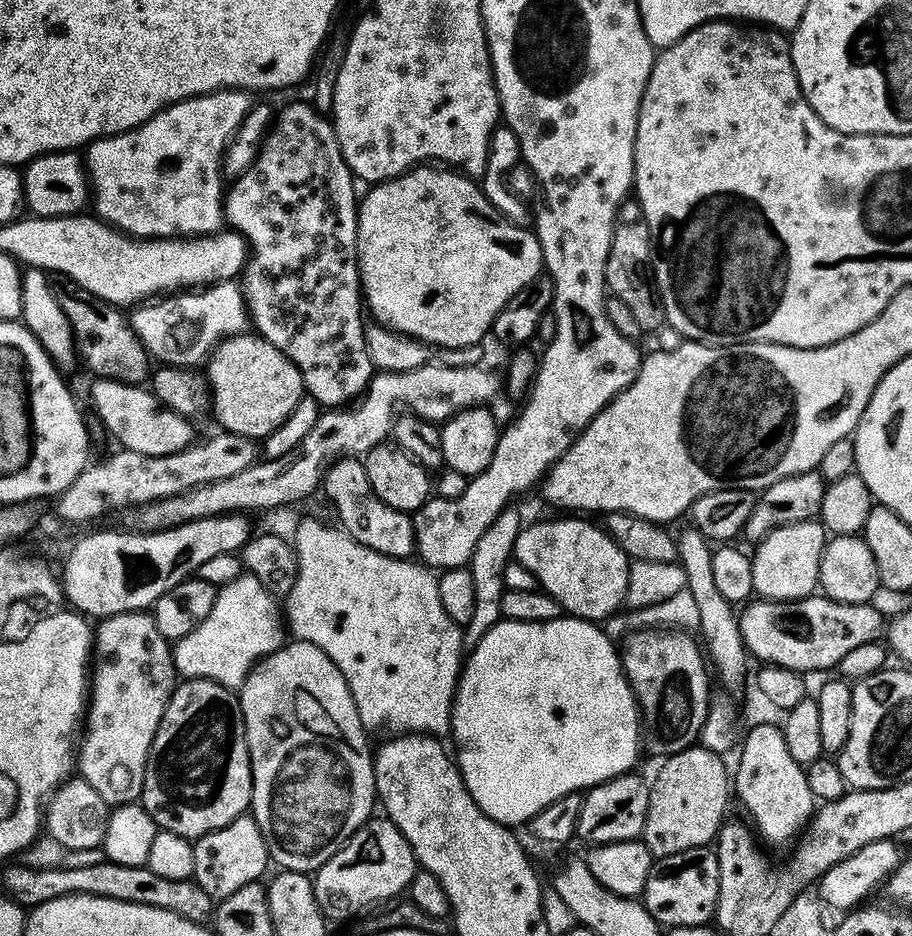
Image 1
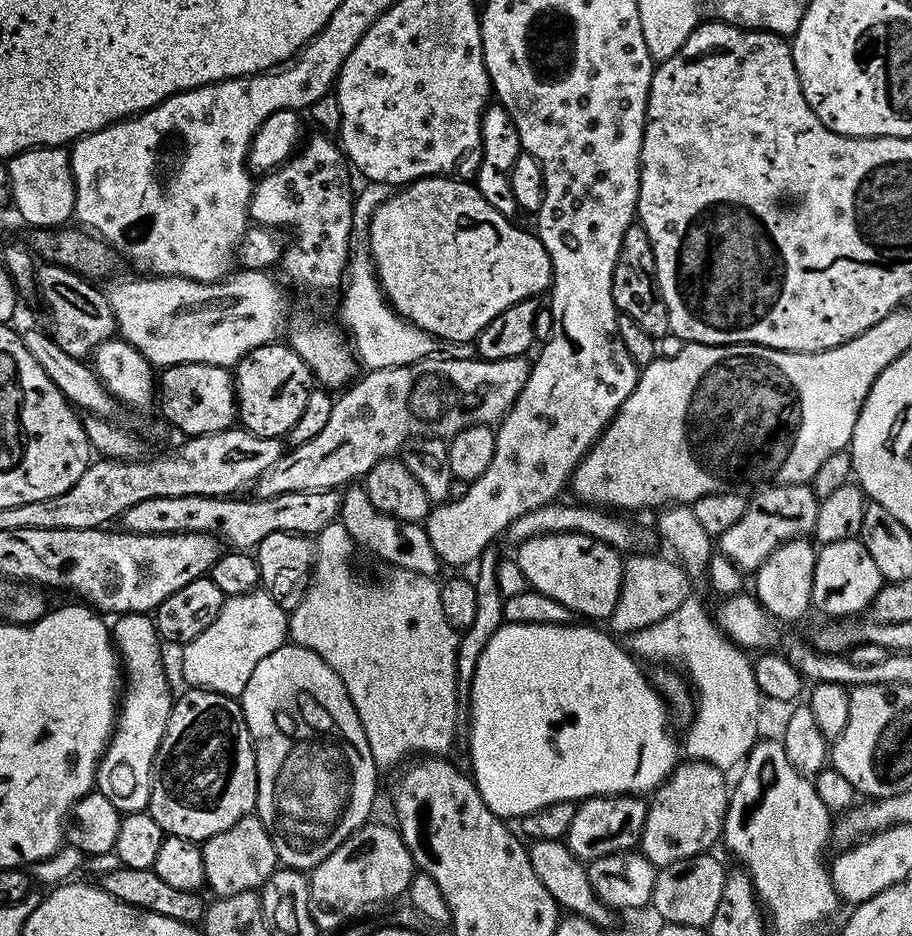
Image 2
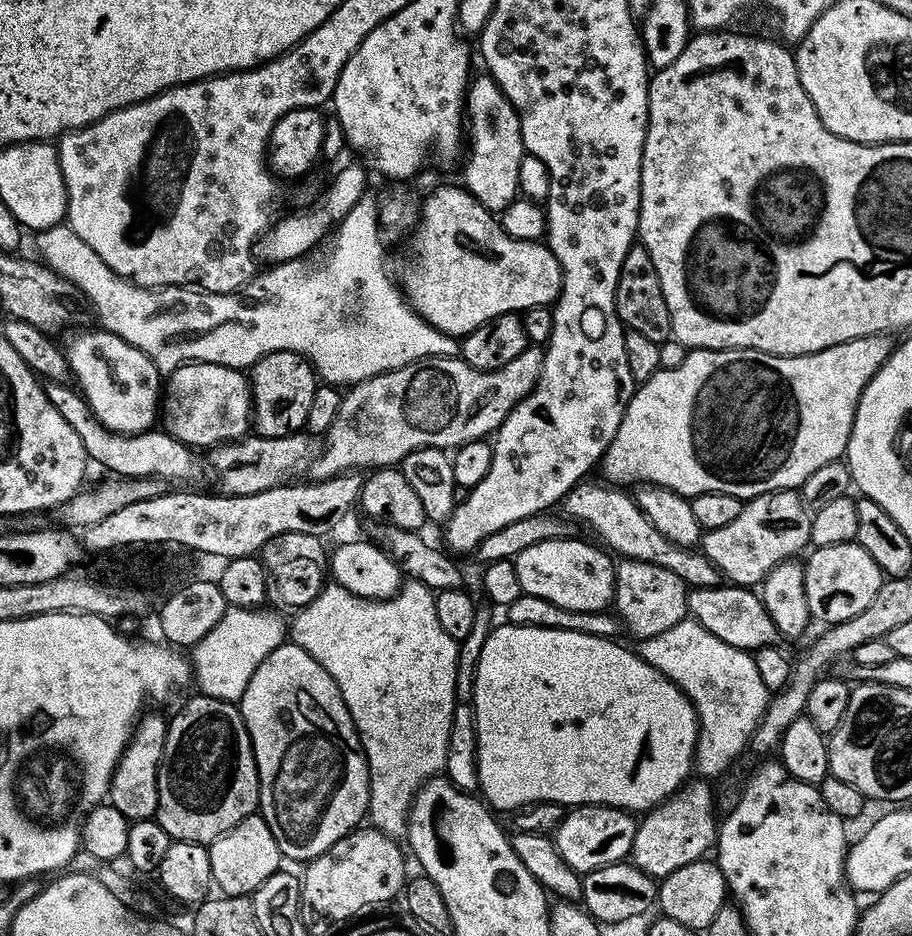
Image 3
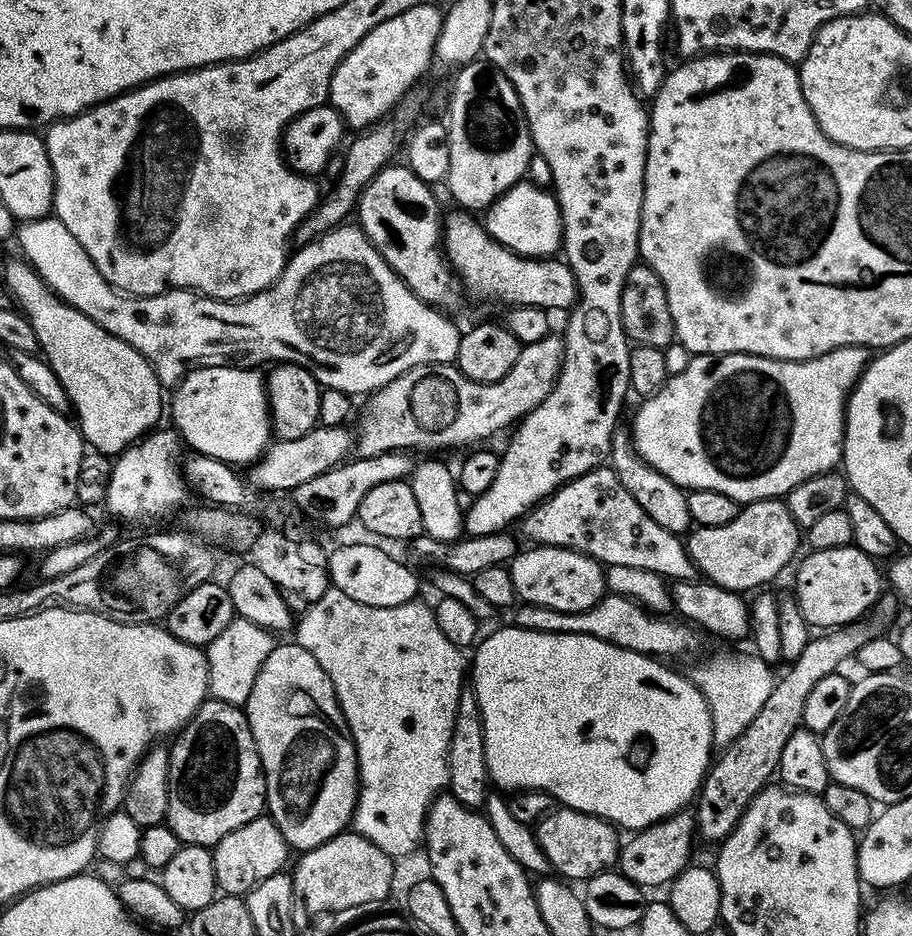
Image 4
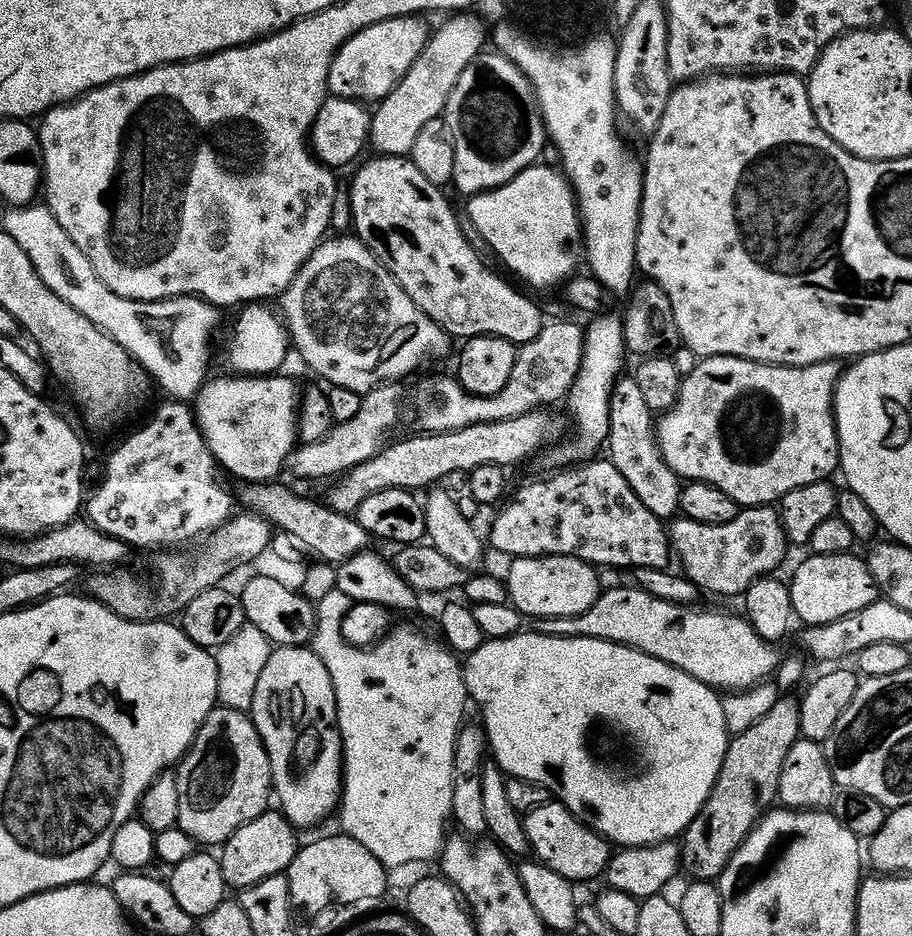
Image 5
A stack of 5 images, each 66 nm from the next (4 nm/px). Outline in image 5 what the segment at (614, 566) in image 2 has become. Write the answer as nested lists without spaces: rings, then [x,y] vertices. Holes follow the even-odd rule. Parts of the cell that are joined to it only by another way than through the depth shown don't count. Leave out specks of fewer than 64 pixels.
[[[517,556],[506,575],[508,599],[528,618],[582,614],[600,596],[597,569],[577,556]]]

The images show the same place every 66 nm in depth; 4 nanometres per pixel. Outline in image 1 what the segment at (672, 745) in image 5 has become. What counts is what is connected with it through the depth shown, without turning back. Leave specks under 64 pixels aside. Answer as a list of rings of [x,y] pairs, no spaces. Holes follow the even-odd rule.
[[[565,615],[558,620],[547,620],[546,622],[514,622],[513,620],[505,620],[501,618],[490,631],[485,634],[481,640],[471,648],[467,653],[466,659],[463,661],[460,670],[460,679],[456,681],[456,697],[452,699],[452,727],[450,729],[450,736],[456,739],[456,744],[460,749],[454,752],[454,759],[460,769],[460,777],[464,780],[466,790],[470,790],[470,798],[474,798],[474,802],[485,814],[496,821],[497,824],[505,826],[517,826],[516,824],[523,825],[525,822],[532,819],[534,814],[538,814],[546,806],[550,806],[550,802],[554,802],[558,798],[562,798],[571,792],[580,792],[606,782],[615,776],[622,776],[625,772],[633,771],[637,766],[636,759],[639,758],[640,752],[642,753],[642,721],[640,718],[640,706],[636,702],[636,695],[632,693],[631,686],[628,685],[628,679],[624,677],[624,668],[620,664],[620,653],[617,645],[607,634],[604,633],[603,627],[597,626],[593,621],[581,620],[574,616]]]

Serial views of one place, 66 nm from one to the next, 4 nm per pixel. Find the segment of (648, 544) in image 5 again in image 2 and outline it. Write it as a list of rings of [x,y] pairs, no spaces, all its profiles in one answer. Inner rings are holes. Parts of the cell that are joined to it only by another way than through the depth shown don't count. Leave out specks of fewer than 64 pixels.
[[[811,483],[806,484],[773,484],[759,489],[748,500],[748,506],[729,530],[718,538],[718,553],[708,563],[706,582],[721,597],[737,595],[743,588],[742,576],[737,568],[749,572],[760,568],[762,562],[778,547],[788,540],[801,539],[813,533],[817,524],[819,500],[814,494]],[[726,557],[732,561],[728,560]]]

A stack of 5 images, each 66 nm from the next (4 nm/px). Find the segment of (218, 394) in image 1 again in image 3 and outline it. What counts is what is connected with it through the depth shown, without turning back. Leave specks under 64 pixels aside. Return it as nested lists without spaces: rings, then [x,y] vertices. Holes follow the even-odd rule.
[[[297,352],[266,354],[250,369],[252,424],[255,435],[266,438],[293,436],[307,425],[310,402],[318,387],[316,369]]]

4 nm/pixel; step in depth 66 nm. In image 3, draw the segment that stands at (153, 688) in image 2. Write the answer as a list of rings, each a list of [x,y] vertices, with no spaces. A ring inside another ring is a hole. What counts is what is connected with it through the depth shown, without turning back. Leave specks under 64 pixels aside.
[[[150,712],[141,715],[108,787],[107,799],[129,822],[153,819],[158,806],[158,770],[164,762],[168,720]]]

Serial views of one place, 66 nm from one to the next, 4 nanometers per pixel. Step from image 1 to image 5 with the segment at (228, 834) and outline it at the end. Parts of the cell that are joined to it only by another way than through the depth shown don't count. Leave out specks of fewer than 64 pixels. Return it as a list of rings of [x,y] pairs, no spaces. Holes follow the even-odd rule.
[[[279,810],[263,812],[258,818],[238,826],[238,830],[228,836],[218,852],[225,885],[229,889],[243,890],[262,882],[262,878],[281,875],[290,866],[296,853],[296,836],[297,829],[292,827],[292,823]]]

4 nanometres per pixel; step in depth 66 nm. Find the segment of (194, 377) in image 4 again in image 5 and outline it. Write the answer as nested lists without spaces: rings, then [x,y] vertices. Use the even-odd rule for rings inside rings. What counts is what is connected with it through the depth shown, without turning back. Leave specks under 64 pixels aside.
[[[227,374],[205,379],[194,397],[194,415],[196,424],[204,436],[206,446],[212,451],[217,465],[225,473],[237,476],[240,482],[272,482],[285,467],[292,455],[292,449],[298,443],[296,421],[298,419],[298,388],[288,376],[265,374],[263,376],[246,376]]]

